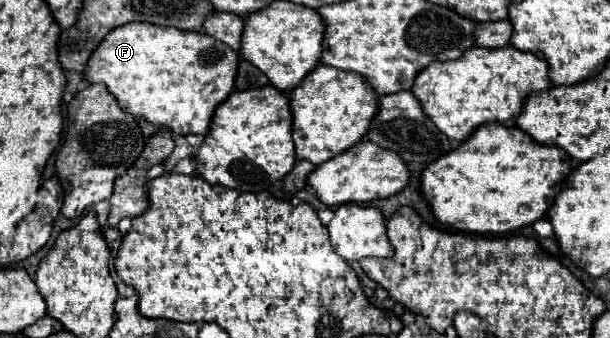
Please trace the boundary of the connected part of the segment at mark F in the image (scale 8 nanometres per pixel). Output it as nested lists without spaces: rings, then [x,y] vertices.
[[[130,21],[118,29],[112,29],[90,55],[84,79],[88,83],[102,83],[114,95],[118,105],[134,117],[142,117],[156,127],[166,127],[178,135],[204,135],[210,129],[210,119],[218,103],[222,103],[234,87],[238,69],[238,53],[222,41],[204,33],[180,31],[168,25],[150,25]]]

